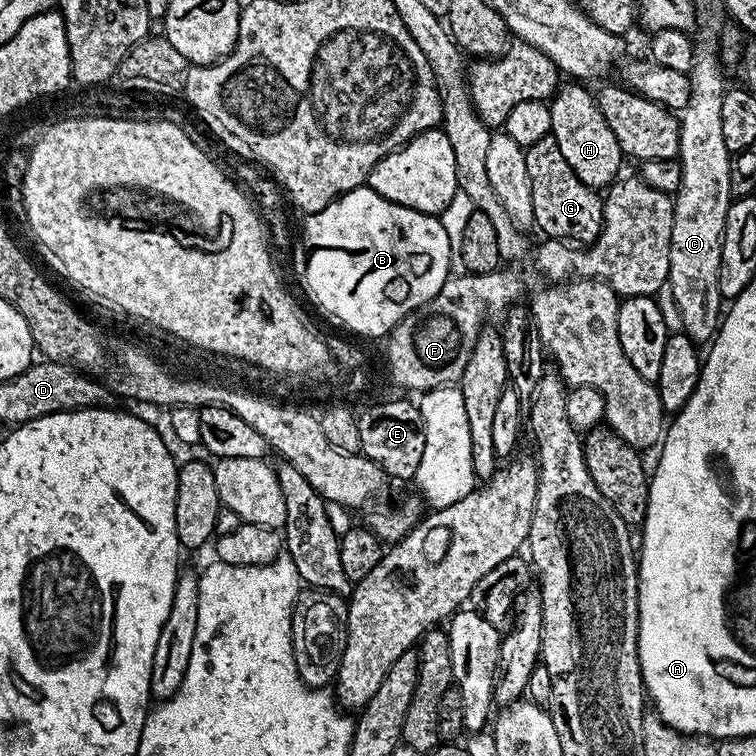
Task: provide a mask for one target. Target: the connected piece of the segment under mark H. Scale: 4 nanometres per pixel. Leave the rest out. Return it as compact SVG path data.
M568 82L557 88L552 96L548 109L552 130L550 135L558 142L558 150L562 150L562 158L578 174L578 178L586 186L604 190L615 184L621 175L620 163L626 160L620 149L618 139L614 136L602 110L596 104L596 96L588 93L583 83Z

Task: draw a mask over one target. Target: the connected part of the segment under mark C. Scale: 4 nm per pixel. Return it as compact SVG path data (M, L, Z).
M715 26L702 28L699 29L700 40L698 36L694 44L696 53L692 68L687 72L692 80L690 102L679 117L681 184L674 193L670 268L666 281L681 316L681 329L697 346L715 340L720 330L722 309L726 304L725 297L720 295L722 238L726 214L734 199L730 178L732 156L726 138L722 138L722 98L726 91L724 76L720 73L722 60L717 53L717 57L712 53L716 48Z

